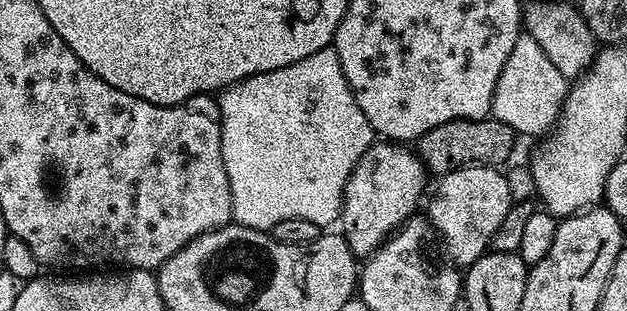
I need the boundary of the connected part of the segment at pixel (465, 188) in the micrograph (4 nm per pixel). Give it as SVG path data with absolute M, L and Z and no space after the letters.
M464 165L439 181L442 182L435 187L428 210L430 224L440 238L445 256L455 266L469 267L490 249L491 239L500 231L504 215L510 210L512 202L505 172L488 165Z

